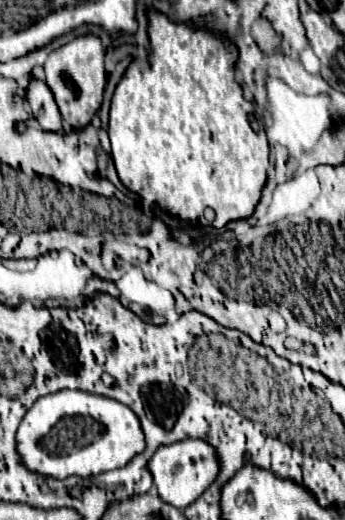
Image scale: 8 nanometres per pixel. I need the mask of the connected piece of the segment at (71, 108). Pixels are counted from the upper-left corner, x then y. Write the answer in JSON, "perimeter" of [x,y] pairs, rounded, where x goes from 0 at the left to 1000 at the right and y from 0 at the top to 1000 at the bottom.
{"perimeter":[[[275,63],[229,67],[212,79],[188,83],[183,90],[165,90],[142,102],[130,117],[130,156],[142,171],[159,183],[159,194],[171,202],[171,213],[183,229],[212,244],[212,248],[241,248],[264,237],[270,221],[293,206],[299,194],[299,175],[310,160],[310,140],[304,140],[304,90],[293,83],[293,71]]]}

